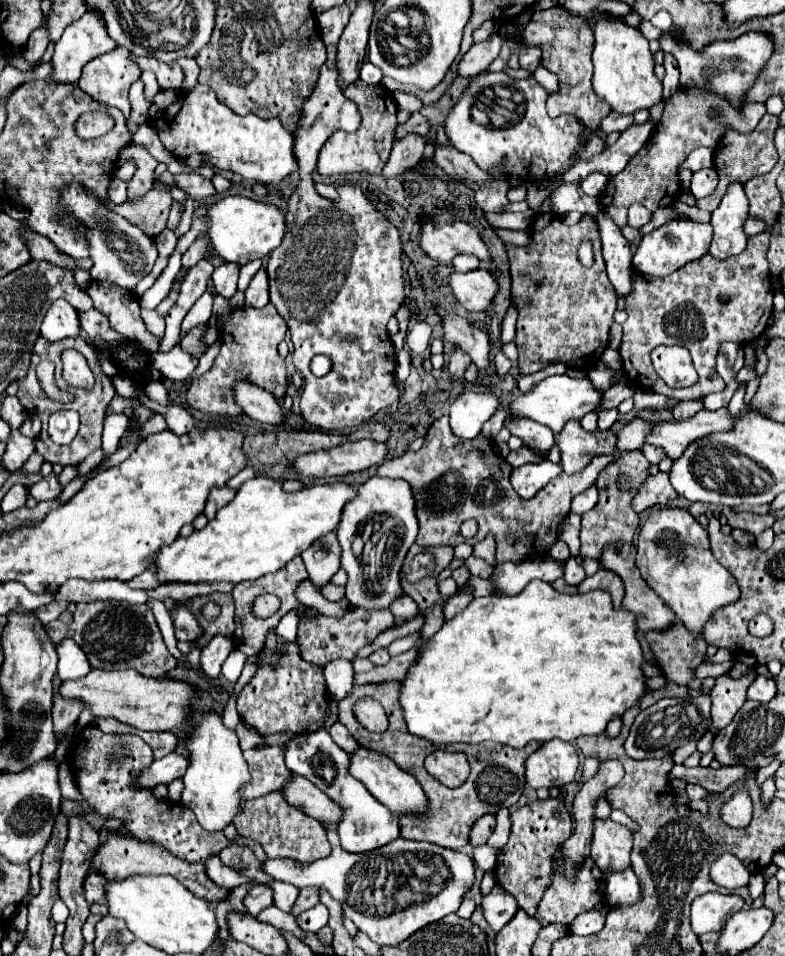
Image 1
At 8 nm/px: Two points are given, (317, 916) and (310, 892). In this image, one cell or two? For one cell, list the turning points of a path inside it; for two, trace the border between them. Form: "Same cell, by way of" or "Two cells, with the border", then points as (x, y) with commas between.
Two cells, with the border (296, 916), (302, 914), (307, 910), (312, 909), (320, 902)

